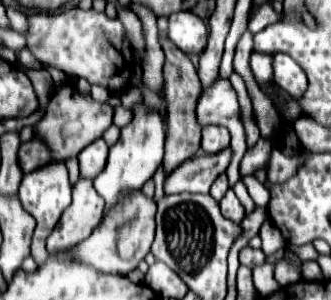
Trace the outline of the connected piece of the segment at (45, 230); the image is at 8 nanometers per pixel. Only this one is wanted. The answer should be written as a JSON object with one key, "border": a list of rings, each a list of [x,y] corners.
{"border":[[[49,163],[37,171],[23,175],[19,199],[25,207],[25,211],[29,211],[37,221],[37,227],[33,233],[33,243],[31,243],[31,255],[37,261],[37,265],[41,265],[49,255],[45,249],[45,239],[49,237],[49,233],[57,225],[65,207],[69,207],[69,203],[71,203],[71,183],[69,183],[69,175],[67,175],[67,167],[63,163]]]}

